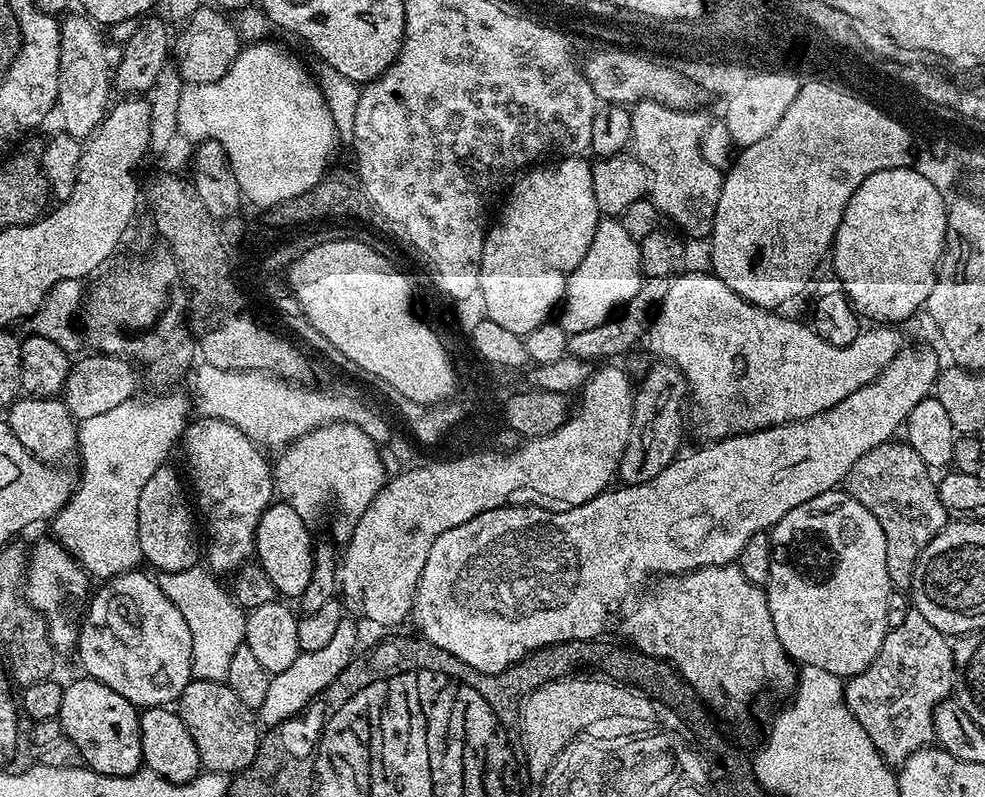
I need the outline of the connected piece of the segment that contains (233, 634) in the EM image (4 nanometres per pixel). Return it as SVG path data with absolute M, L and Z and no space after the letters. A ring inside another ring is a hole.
M197 566L186 571L163 572L157 577L157 584L170 602L181 611L190 629L191 648L196 648L192 657L192 674L198 680L205 676L218 676L225 681L230 661L240 644L244 643L247 615L232 599L231 595L214 580L207 569Z

